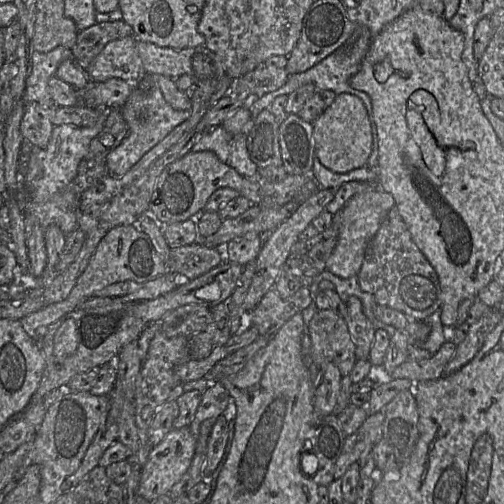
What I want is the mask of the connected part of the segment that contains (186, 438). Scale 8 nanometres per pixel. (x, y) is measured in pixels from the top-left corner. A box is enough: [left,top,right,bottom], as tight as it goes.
[136,426,197,502]

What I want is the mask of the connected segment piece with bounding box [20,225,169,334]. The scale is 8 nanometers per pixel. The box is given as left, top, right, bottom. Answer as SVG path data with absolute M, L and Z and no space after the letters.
M134 225L115 226L101 239L67 298L58 303L45 305L38 311L21 318L20 322L26 331L39 334L50 324L76 310L79 304L93 293L108 285L121 281L148 282L168 271L166 263L155 251L147 234L135 228Z

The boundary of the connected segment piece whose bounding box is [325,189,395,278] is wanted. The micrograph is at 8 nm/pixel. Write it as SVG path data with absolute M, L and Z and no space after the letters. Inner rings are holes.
M382 189L362 191L350 198L341 209L341 224L337 244L326 261L326 270L341 278L358 275L364 261L366 249L377 233L382 221L395 206L391 194Z

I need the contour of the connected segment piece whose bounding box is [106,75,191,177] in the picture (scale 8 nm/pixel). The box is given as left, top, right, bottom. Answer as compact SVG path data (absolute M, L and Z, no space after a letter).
M147 75L145 79L146 82L142 86L142 91L134 89L122 106L122 114L128 127L128 134L106 156L108 175L113 177L120 177L128 172L145 153L191 116L191 109L175 110L165 101L155 76Z

